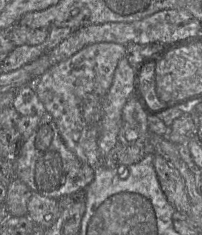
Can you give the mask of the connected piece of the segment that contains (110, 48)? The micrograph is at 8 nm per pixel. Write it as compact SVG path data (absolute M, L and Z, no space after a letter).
M99 42L88 45L46 70L36 87L38 98L53 117L67 148L93 168L100 164L98 138L102 102L112 85L118 62L125 55L126 46L122 44Z

